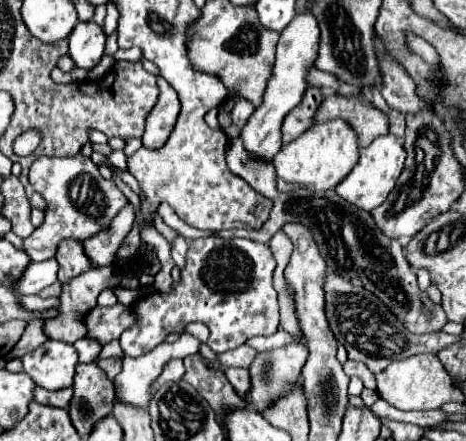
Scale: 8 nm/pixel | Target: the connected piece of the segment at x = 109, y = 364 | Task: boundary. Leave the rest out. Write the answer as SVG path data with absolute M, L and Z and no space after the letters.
M106 358L106 360L98 360L96 362L104 372L106 372L106 376L112 380L118 372L120 372L120 368L122 368L122 362L118 360L118 358Z

